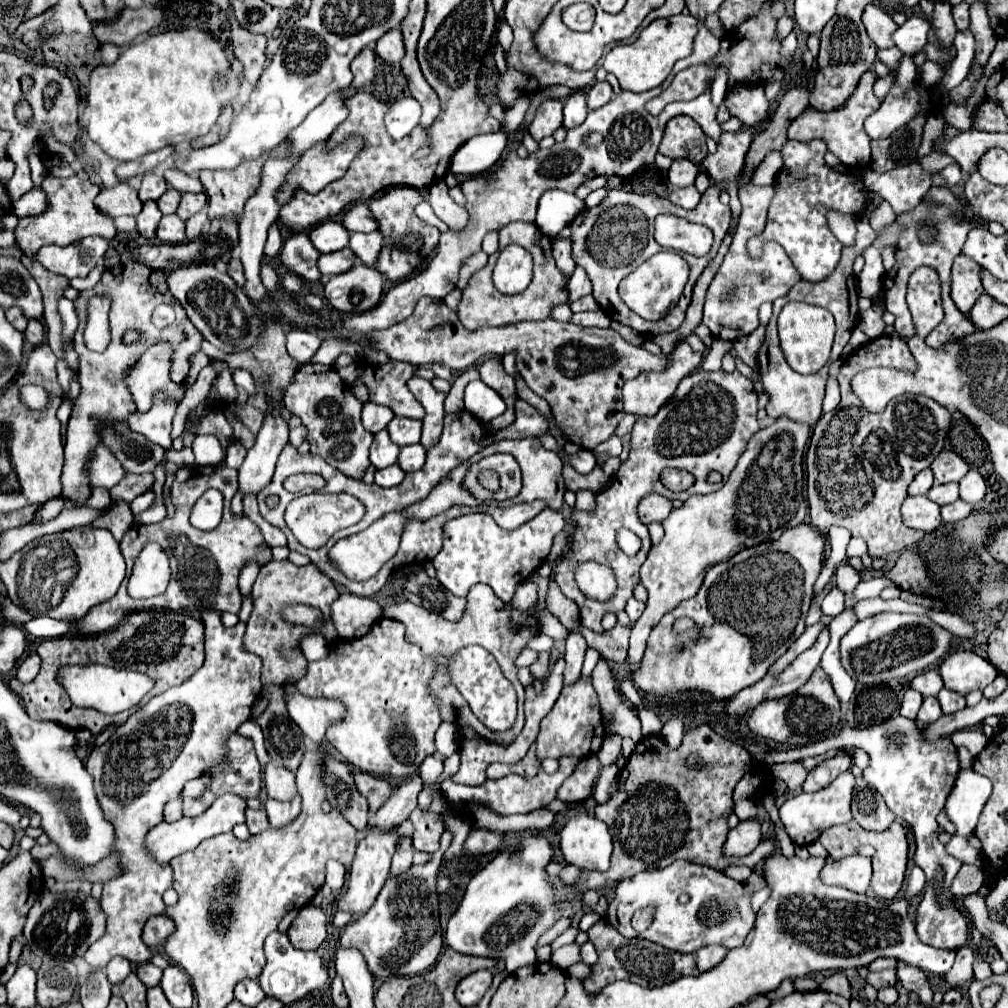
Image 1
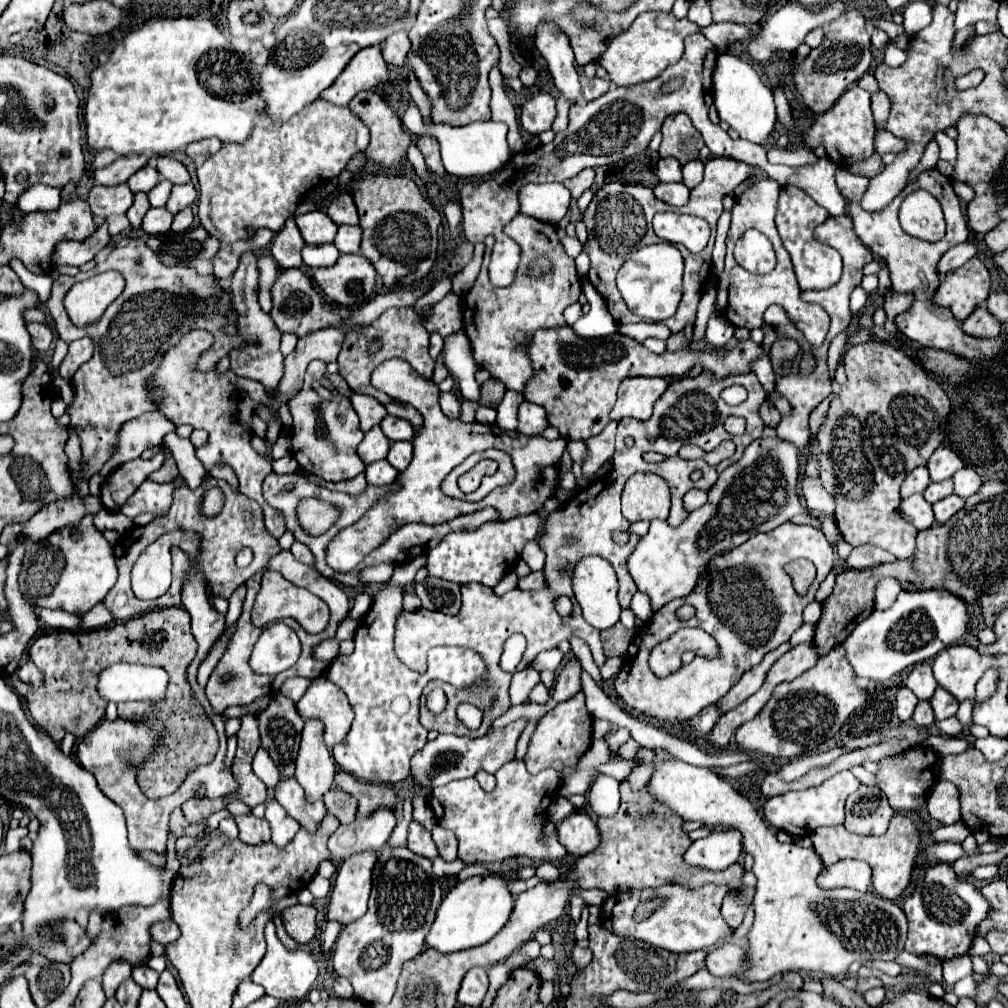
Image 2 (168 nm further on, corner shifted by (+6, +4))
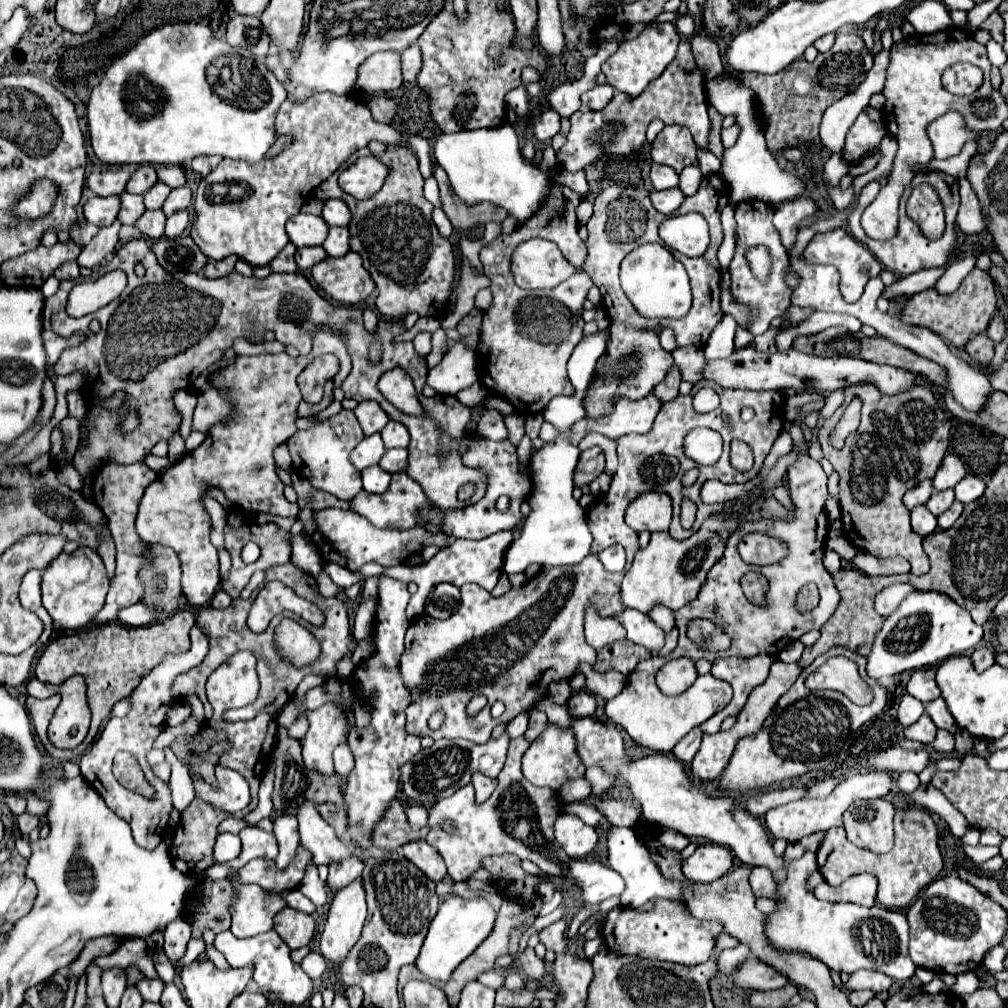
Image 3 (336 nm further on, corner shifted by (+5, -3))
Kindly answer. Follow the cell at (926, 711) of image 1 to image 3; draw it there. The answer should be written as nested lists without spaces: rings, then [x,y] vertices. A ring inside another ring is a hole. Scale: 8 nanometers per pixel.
[[[923,714],[915,724],[905,728],[905,738],[917,740],[917,742],[929,746],[935,740],[935,732],[937,732],[935,724],[931,724],[931,718],[927,714]]]

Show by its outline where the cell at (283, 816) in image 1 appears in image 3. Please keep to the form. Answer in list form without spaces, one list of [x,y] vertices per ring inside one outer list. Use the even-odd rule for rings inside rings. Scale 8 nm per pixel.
[[[281,814],[273,820],[273,834],[279,842],[279,854],[277,854],[277,868],[285,868],[291,858],[295,856],[295,850],[299,846],[299,832],[295,824],[295,816]]]

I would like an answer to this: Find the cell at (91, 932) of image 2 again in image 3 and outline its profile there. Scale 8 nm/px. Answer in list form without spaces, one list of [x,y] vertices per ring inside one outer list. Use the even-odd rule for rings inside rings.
[[[91,963],[86,969],[88,999],[95,996],[101,985],[102,970]]]

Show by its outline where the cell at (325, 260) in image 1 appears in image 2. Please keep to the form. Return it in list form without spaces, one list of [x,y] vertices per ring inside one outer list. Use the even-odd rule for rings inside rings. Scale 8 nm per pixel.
[[[332,243],[330,245],[306,245],[302,249],[302,261],[312,269],[334,265],[338,261],[338,255],[340,251]]]

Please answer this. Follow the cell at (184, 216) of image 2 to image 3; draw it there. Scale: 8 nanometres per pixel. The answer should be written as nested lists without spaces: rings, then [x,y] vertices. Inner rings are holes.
[[[183,210],[183,212],[177,212],[175,216],[169,216],[167,218],[167,228],[165,228],[165,236],[167,238],[177,238],[185,232],[189,224],[189,212]]]

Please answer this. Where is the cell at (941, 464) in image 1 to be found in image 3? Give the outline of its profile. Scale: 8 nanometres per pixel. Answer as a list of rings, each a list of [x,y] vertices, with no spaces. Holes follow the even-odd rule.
[[[945,454],[935,478],[933,478],[933,488],[935,490],[947,490],[953,488],[961,478],[965,478],[967,468],[959,460],[957,454]]]

